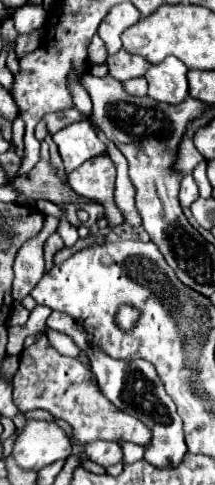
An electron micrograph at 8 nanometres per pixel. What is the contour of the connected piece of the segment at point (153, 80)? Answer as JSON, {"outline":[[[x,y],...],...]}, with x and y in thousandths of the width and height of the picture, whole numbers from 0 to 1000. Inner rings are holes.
{"outline":[[[781,118],[772,126],[707,134],[670,155],[688,167],[688,196],[763,212],[856,208],[856,200],[874,200],[865,146],[865,134],[819,118]]]}

